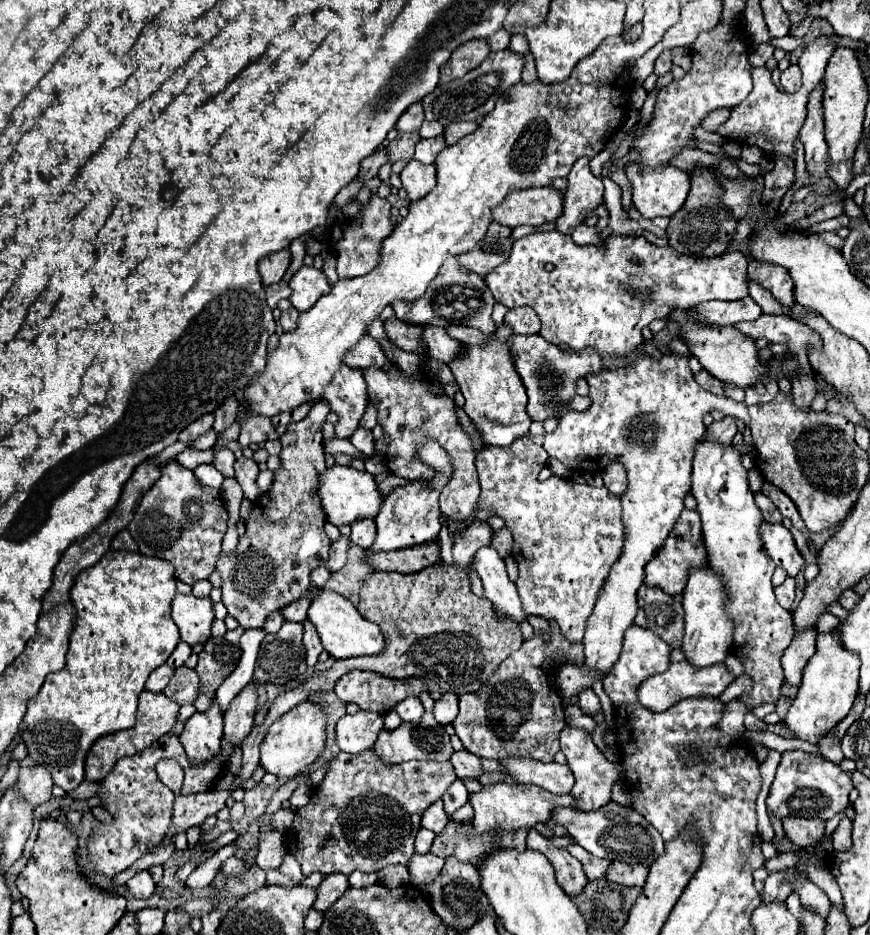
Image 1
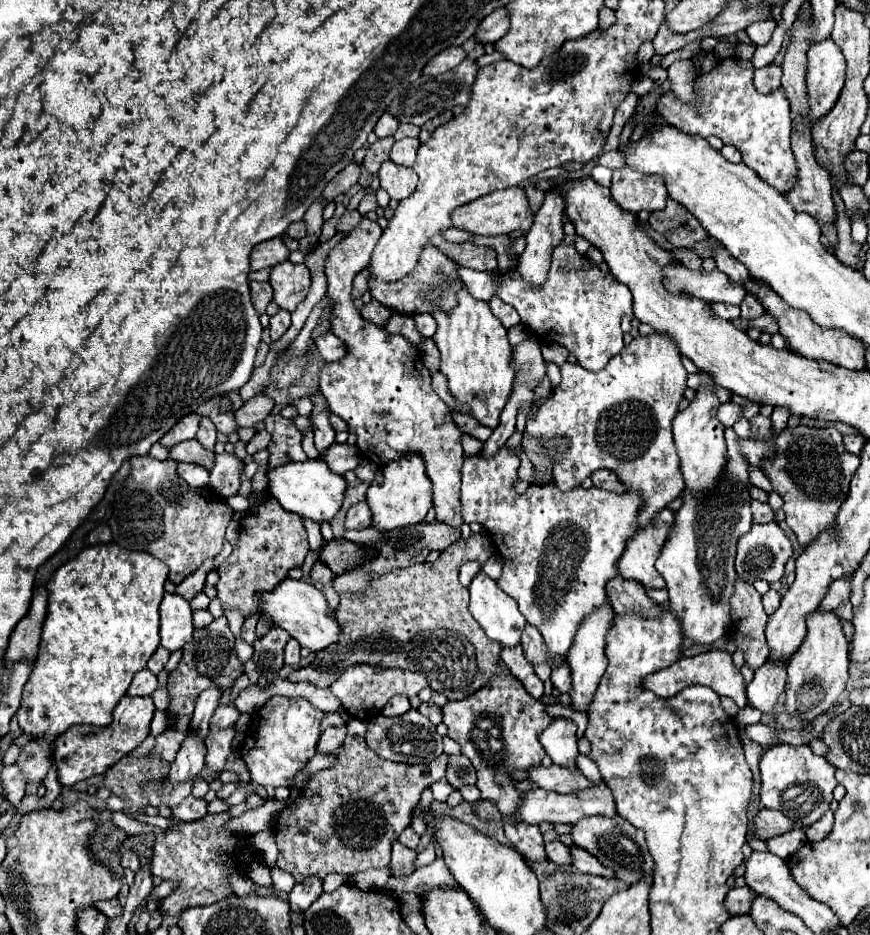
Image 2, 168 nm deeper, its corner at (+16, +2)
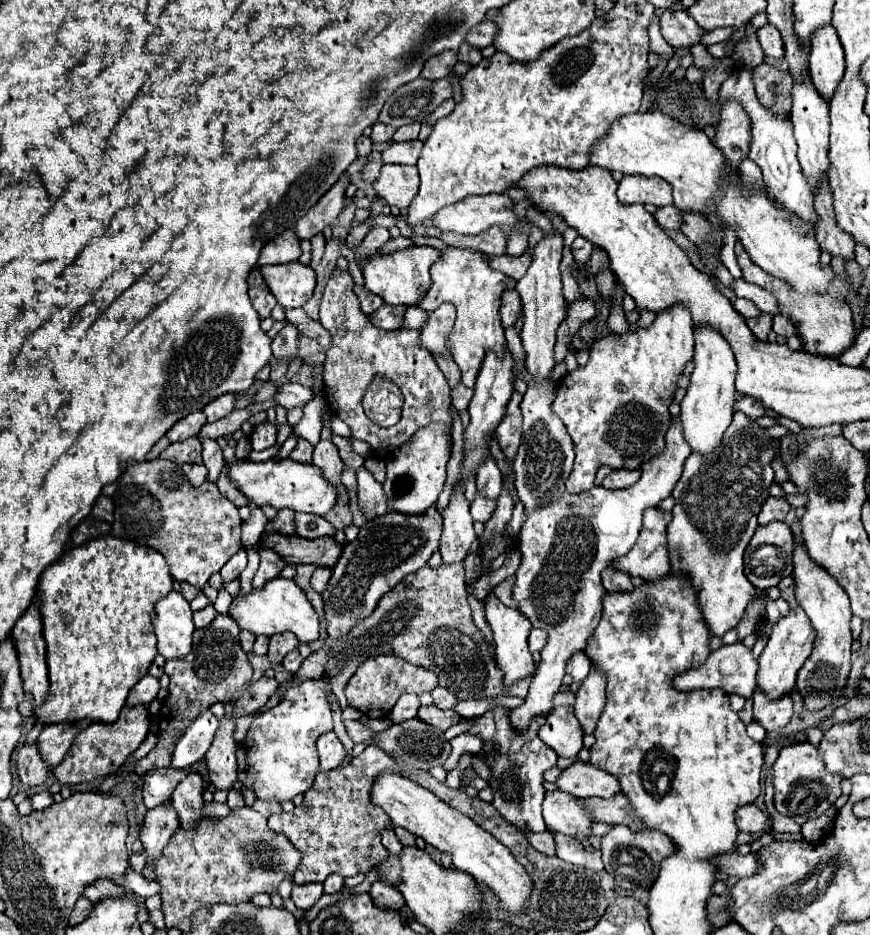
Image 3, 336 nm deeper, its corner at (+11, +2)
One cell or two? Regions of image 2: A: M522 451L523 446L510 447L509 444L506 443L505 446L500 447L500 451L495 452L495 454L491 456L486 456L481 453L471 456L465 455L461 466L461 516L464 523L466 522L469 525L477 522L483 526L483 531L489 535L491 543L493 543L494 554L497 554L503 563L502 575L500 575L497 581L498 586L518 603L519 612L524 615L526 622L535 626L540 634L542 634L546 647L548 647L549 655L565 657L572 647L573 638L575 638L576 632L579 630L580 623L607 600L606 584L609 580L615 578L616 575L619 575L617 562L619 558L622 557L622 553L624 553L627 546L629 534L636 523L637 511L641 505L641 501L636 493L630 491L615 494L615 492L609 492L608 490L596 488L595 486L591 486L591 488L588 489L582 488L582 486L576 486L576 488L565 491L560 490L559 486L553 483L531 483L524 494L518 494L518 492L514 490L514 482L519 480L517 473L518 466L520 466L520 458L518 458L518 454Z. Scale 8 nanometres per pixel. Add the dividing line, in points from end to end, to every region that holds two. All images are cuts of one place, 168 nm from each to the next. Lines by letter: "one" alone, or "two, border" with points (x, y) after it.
A: one

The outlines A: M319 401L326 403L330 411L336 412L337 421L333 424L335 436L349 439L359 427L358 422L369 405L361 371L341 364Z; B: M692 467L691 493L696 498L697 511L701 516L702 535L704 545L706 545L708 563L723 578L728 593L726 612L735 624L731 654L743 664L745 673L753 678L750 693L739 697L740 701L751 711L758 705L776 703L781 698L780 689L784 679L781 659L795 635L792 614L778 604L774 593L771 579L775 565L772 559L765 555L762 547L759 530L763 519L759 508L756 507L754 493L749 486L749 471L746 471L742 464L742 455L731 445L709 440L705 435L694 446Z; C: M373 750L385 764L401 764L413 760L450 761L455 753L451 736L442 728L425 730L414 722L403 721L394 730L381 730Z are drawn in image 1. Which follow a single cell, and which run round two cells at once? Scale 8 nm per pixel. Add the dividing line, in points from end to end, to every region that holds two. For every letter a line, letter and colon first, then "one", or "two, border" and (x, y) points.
A: one
B: one
C: one

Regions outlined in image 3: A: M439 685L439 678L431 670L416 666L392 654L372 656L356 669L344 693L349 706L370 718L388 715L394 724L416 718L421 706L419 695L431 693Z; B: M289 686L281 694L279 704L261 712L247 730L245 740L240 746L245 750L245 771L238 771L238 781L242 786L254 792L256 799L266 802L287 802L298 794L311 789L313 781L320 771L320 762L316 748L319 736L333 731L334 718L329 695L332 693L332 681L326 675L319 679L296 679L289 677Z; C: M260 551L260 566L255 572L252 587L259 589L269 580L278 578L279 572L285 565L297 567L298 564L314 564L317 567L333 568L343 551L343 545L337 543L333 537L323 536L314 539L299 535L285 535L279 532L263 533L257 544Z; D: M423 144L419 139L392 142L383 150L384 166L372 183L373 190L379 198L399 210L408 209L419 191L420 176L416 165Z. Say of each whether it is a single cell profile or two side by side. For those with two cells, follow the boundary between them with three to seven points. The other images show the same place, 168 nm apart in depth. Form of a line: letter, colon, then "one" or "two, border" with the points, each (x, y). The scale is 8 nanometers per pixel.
A: two, border (418, 695), (411, 692), (403, 693), (396, 700), (388, 714)
B: one
C: two, border (259, 550), (269, 547), (286, 564)
D: two, border (384, 165), (386, 163), (415, 165)

